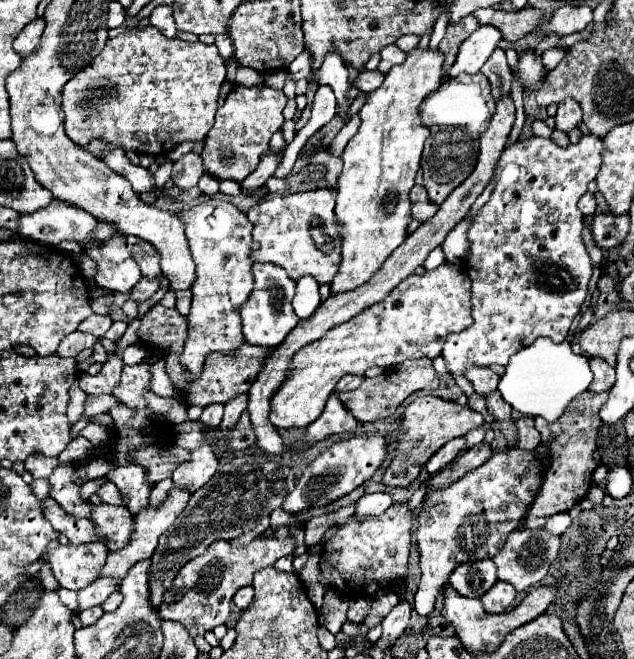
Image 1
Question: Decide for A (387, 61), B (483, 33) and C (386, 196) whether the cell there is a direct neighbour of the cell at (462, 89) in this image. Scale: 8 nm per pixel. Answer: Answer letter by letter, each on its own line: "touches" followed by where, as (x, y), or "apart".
A: apart
B: touches (464, 73)
C: touches (424, 123)

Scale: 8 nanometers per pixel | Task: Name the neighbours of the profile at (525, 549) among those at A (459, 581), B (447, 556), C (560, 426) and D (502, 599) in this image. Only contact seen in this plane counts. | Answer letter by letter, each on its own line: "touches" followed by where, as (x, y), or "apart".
A: touches (495, 569)
B: touches (505, 542)
C: touches (532, 529)
D: touches (509, 584)

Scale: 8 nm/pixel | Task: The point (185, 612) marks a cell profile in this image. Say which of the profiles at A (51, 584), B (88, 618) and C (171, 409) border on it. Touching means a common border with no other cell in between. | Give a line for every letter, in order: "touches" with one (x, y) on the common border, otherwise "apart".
A: apart
B: apart
C: apart

